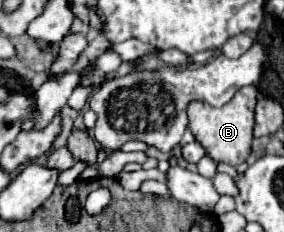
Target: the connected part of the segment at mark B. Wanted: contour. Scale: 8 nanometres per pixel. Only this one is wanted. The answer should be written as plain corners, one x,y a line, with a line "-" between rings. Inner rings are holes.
245,86
233,96
233,100
229,100
221,108
215,108
215,106
209,106
203,102
191,102
187,106
189,130
193,132
195,140
205,146
207,154
215,162
227,162
231,166
237,166
247,160
247,156
251,152
251,140
253,140
257,94
259,94
259,90
255,86

